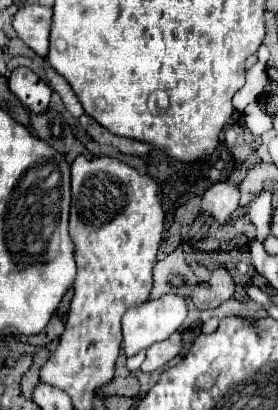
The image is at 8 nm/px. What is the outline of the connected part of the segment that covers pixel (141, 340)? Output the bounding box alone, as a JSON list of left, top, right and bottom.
[121,294,187,356]

